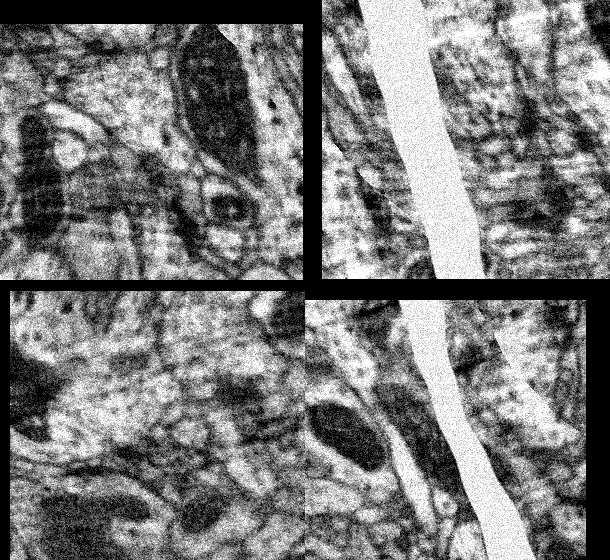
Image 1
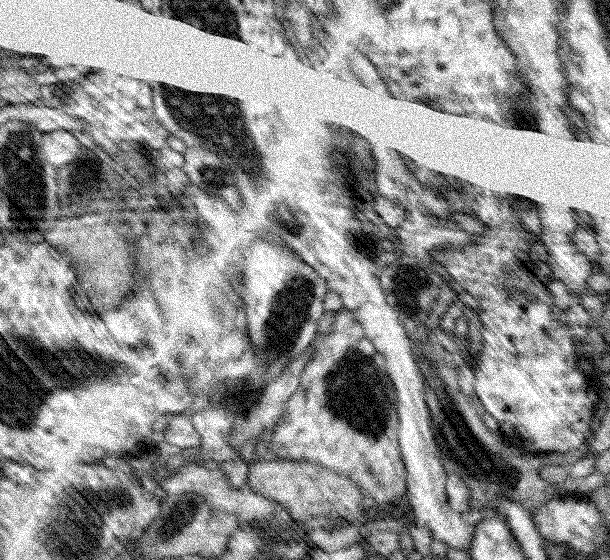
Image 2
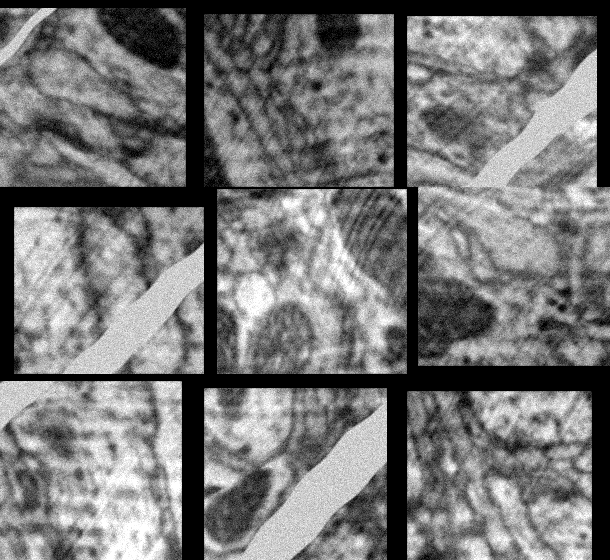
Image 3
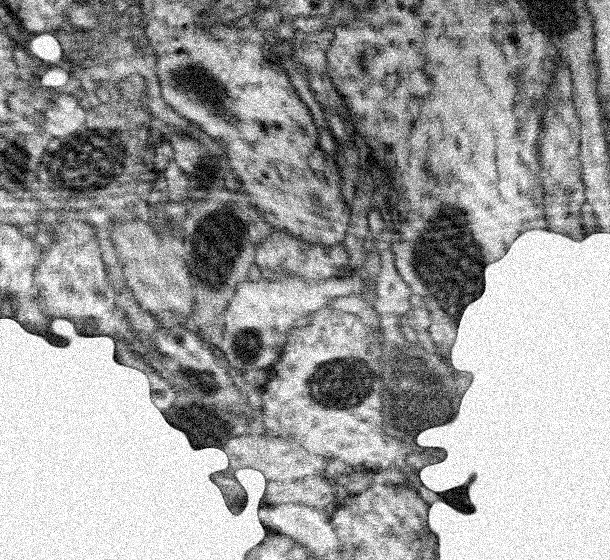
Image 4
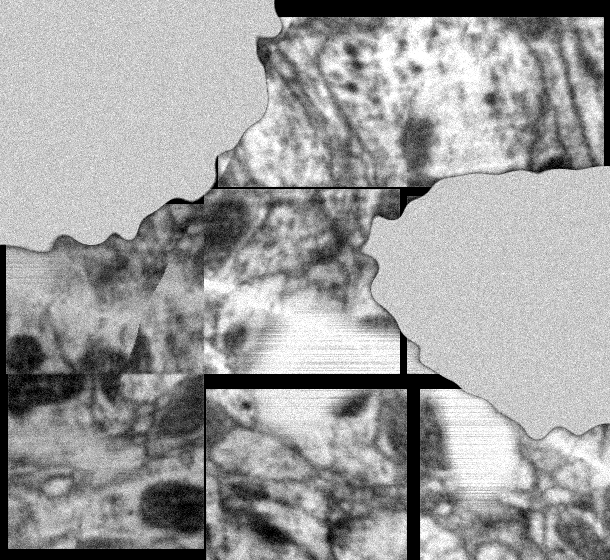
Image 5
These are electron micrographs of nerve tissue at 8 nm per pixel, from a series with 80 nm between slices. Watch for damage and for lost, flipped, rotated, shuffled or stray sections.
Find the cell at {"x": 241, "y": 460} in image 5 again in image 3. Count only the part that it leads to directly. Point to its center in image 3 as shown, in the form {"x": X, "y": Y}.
{"x": 57, "y": 73}

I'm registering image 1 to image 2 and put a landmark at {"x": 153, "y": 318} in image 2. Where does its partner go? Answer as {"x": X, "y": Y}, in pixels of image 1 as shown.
{"x": 156, "y": 301}

